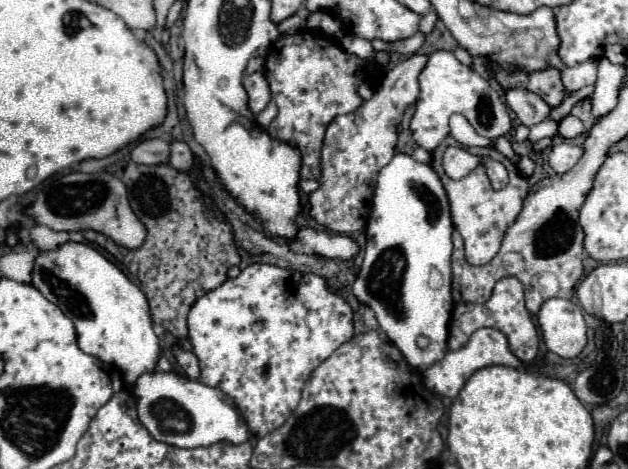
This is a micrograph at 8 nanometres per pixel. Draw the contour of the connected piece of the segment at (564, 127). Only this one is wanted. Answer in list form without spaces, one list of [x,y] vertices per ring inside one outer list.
[[[566,115],[566,117],[560,121],[558,133],[560,133],[560,137],[564,137],[566,141],[572,141],[572,139],[576,139],[578,135],[584,133],[584,125],[582,125],[580,119],[576,119],[576,117],[572,117],[572,115]]]

